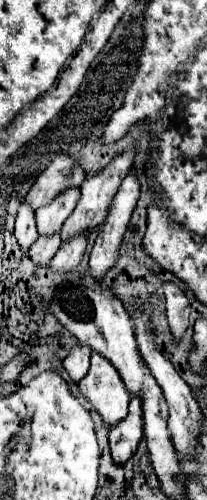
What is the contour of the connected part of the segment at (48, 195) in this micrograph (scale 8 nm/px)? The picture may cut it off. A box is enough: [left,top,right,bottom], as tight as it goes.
[26,153,86,209]

